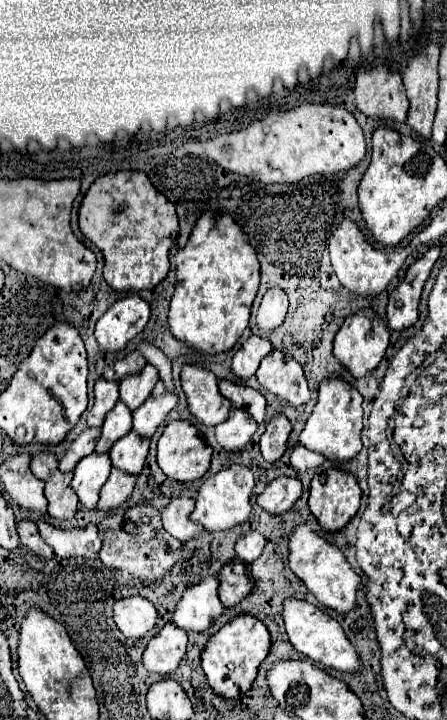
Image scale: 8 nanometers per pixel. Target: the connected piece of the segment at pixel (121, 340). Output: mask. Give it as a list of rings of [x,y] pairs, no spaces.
[[[138,295],[116,301],[96,323],[96,341],[104,351],[122,351],[150,319],[150,305]]]

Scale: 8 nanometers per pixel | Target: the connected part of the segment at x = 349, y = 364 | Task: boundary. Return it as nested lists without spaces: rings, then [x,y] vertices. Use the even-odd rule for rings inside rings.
[[[360,309],[360,313],[354,313],[352,317],[344,319],[344,325],[338,329],[334,339],[334,355],[356,379],[360,379],[368,375],[382,361],[388,341],[390,341],[390,331],[382,323],[378,313],[372,309]]]

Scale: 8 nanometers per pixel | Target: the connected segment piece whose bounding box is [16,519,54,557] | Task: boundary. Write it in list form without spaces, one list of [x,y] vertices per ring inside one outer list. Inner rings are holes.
[[[24,519],[24,521],[16,523],[16,529],[18,529],[20,543],[22,543],[24,547],[28,547],[32,553],[36,553],[36,555],[40,555],[40,557],[54,557],[52,547],[42,541],[42,537],[40,537],[40,533],[38,533],[38,529],[36,529],[36,525],[34,525],[32,521]]]

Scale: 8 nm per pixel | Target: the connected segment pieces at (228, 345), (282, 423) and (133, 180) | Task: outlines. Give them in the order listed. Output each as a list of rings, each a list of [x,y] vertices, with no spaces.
[[[202,213],[188,243],[176,253],[176,275],[178,283],[168,313],[172,335],[204,353],[232,349],[248,327],[250,307],[260,283],[260,263],[248,235],[228,215]]]
[[[276,413],[276,415],[268,421],[266,431],[262,433],[260,443],[258,443],[258,445],[260,445],[260,453],[262,453],[262,457],[264,457],[266,461],[274,463],[274,461],[278,461],[278,459],[284,455],[284,451],[286,451],[286,441],[288,441],[290,431],[292,431],[292,425],[290,425],[288,417],[282,415],[282,413]]]
[[[118,171],[98,177],[82,199],[80,231],[104,255],[104,281],[114,291],[140,291],[156,287],[170,269],[168,255],[176,245],[176,207],[158,193],[146,173]]]

